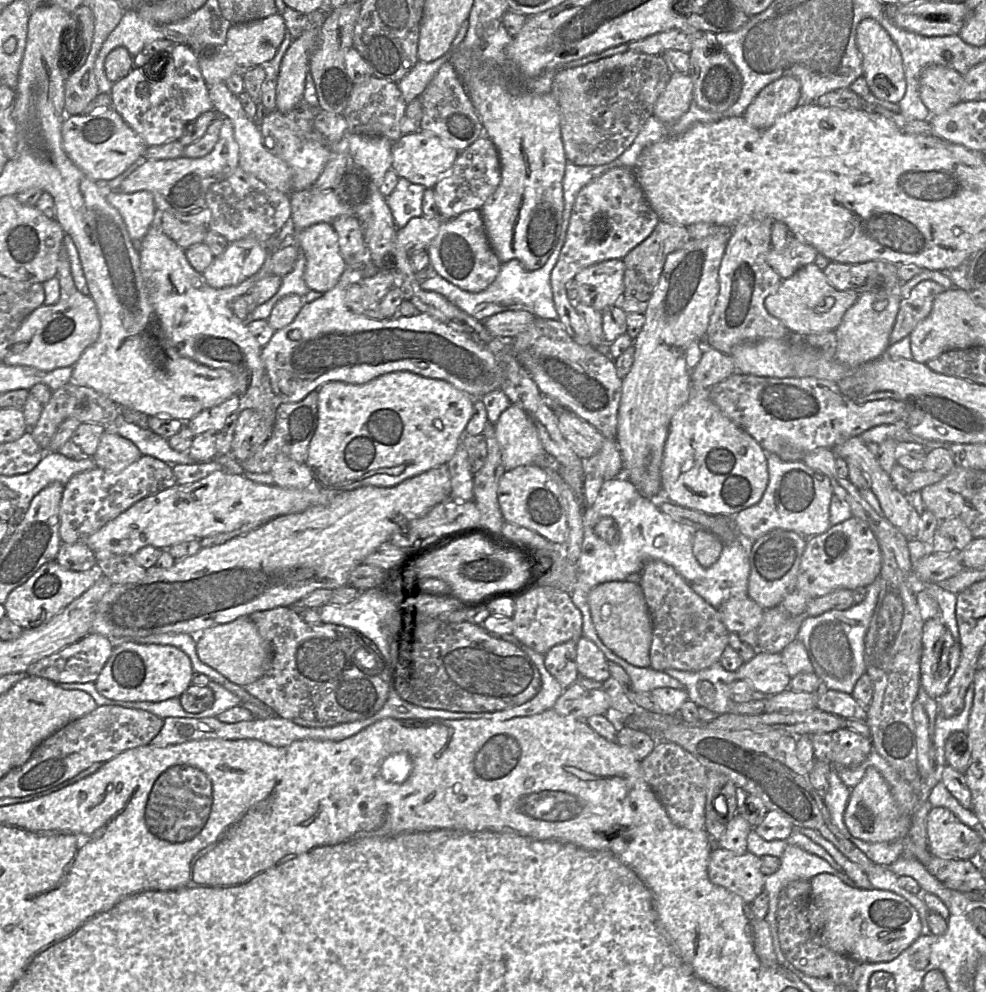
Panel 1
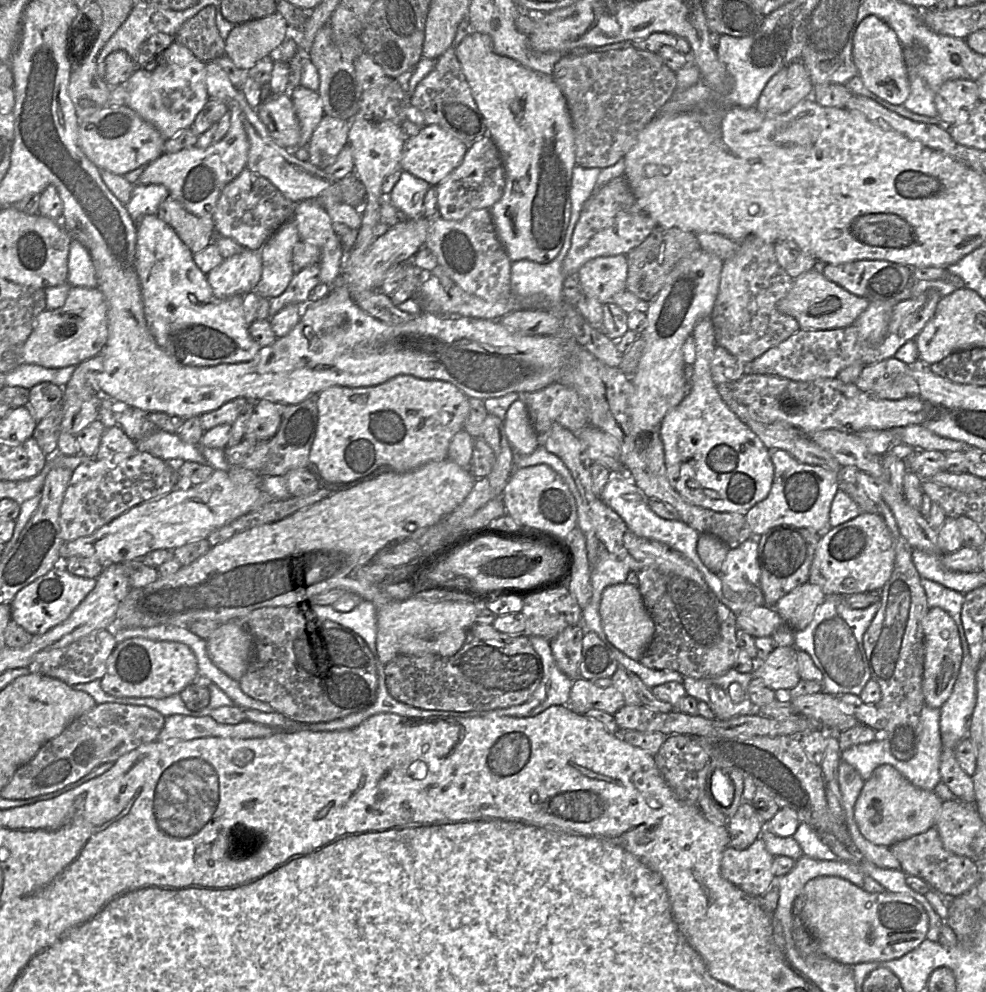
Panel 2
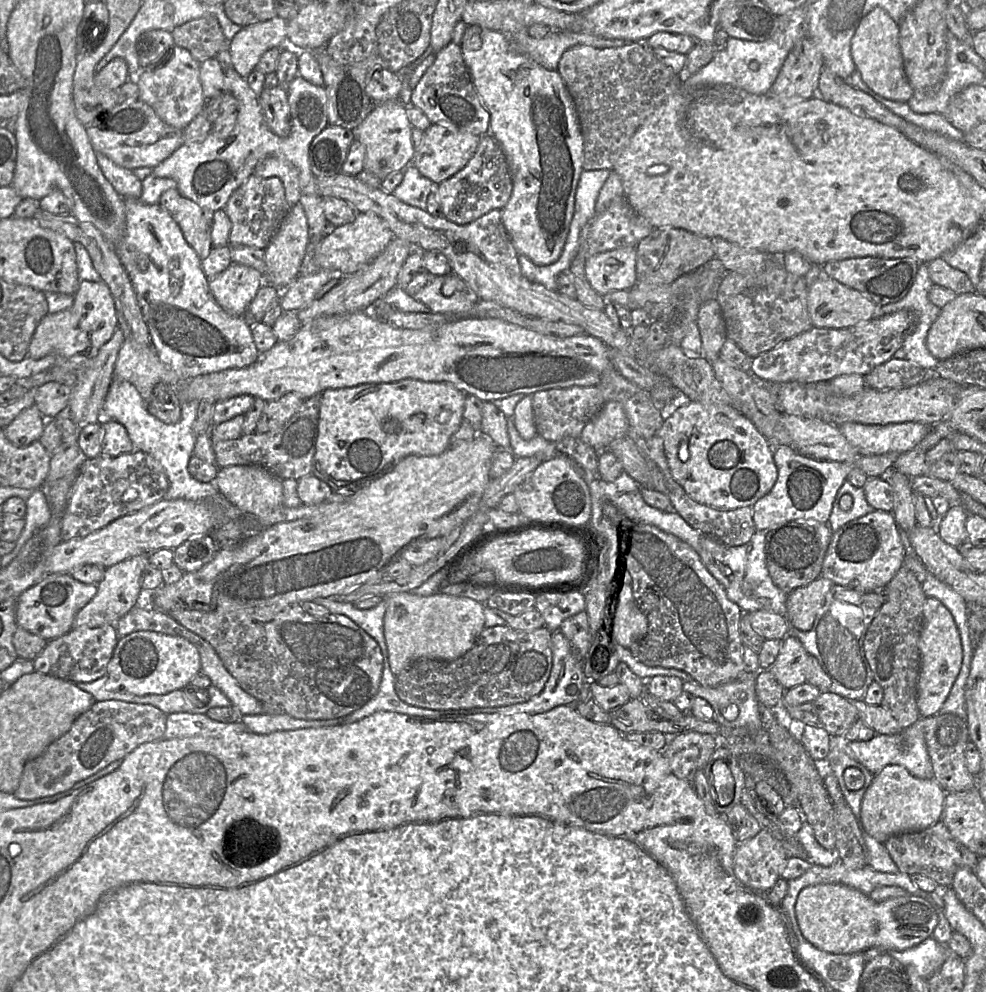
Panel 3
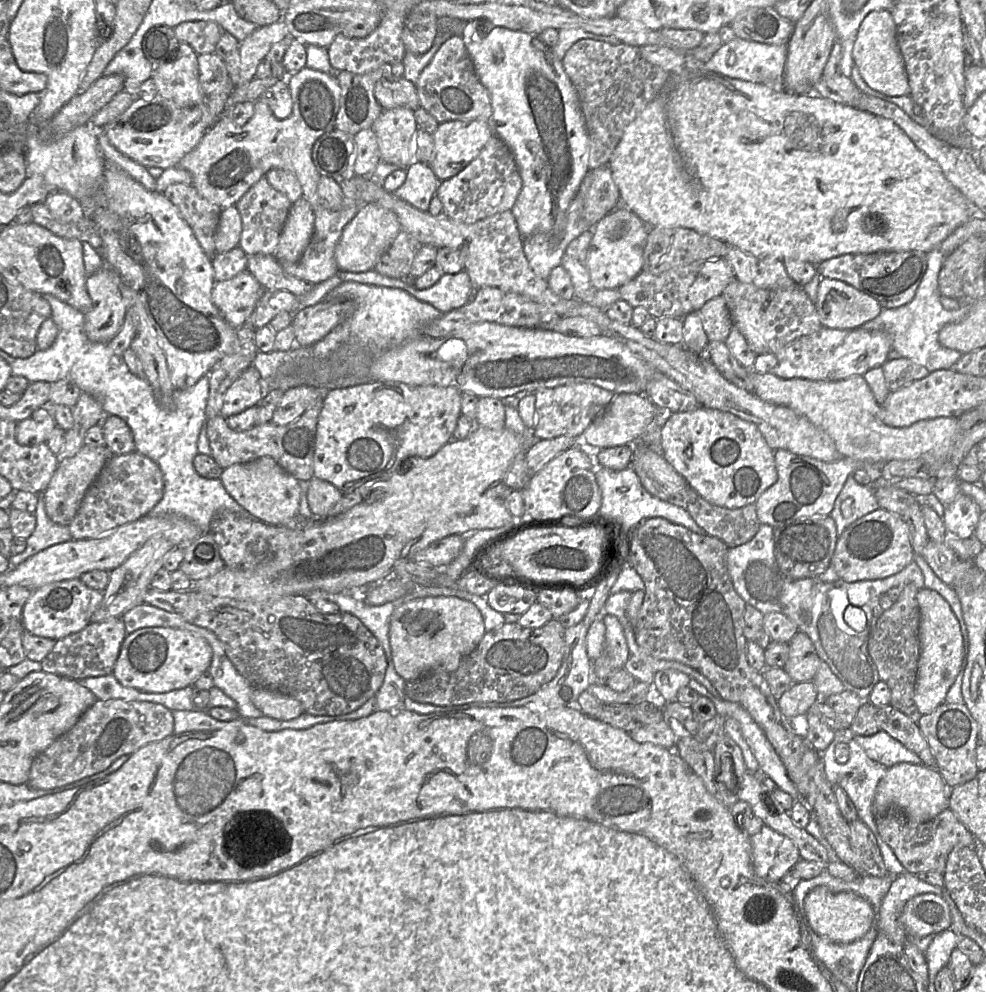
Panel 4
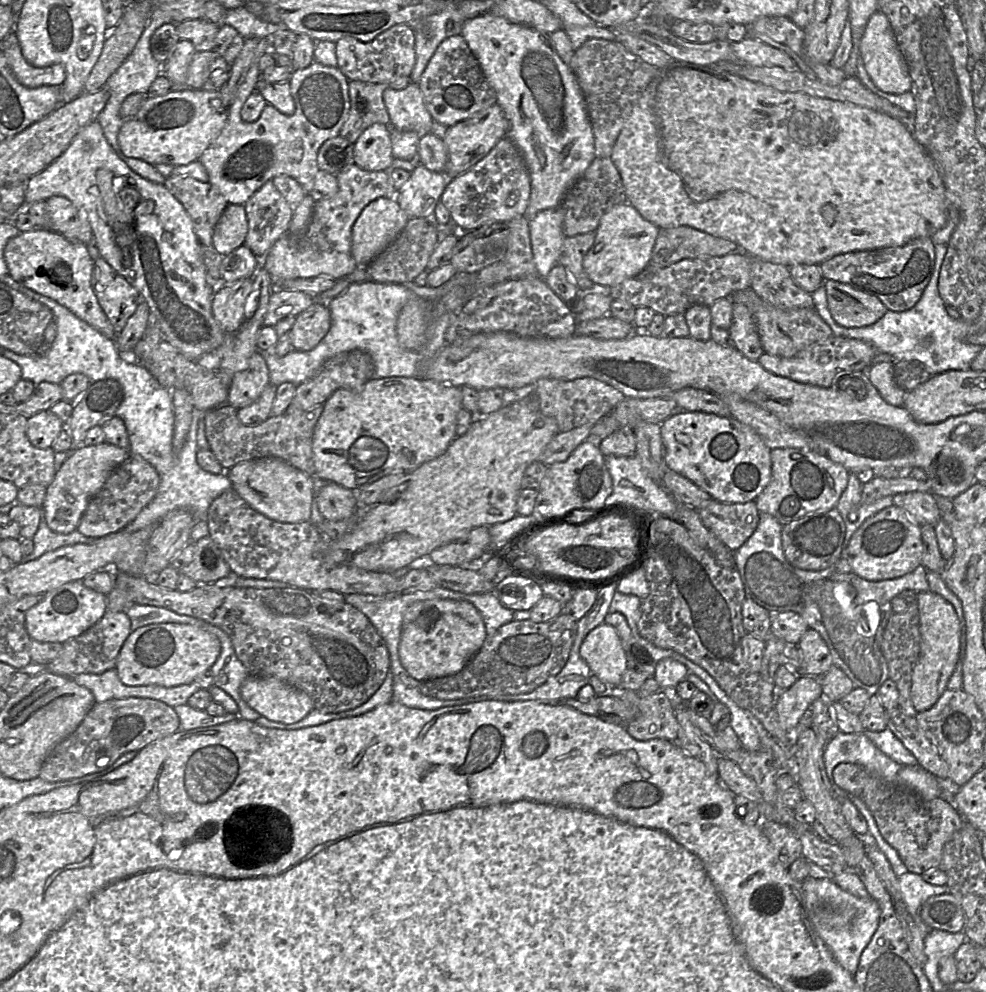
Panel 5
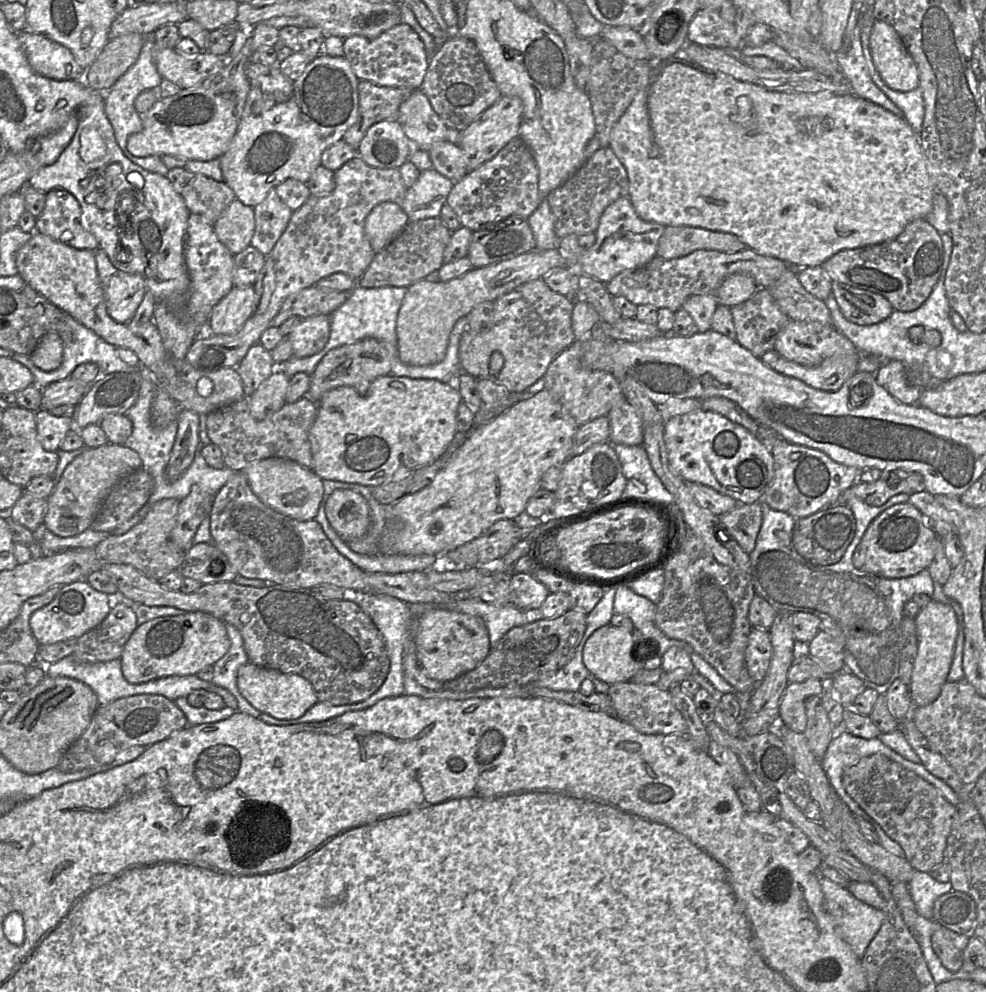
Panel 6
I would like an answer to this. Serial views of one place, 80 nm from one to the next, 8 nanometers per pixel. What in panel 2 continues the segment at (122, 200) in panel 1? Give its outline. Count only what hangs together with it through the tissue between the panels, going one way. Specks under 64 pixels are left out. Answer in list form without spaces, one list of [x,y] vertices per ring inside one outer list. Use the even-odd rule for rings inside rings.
[[[134,184],[131,198],[125,206],[137,224],[143,216],[157,214],[159,205],[168,195],[167,188],[161,184]]]

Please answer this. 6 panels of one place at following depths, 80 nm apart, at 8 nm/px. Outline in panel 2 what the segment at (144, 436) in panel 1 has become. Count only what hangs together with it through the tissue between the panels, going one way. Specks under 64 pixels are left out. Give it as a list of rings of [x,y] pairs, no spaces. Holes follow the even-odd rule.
[[[157,430],[136,443],[138,451],[147,452],[164,461],[182,459],[187,462],[207,464],[199,446],[184,443],[177,433],[170,434]]]

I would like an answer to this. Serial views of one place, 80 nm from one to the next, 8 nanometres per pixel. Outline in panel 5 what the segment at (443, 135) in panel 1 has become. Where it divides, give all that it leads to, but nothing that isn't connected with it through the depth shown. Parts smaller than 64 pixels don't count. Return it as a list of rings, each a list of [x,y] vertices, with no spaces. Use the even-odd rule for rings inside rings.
[[[462,35],[449,37],[439,45],[418,85],[433,120],[447,127],[468,120],[497,103],[495,90],[488,83],[477,58]]]

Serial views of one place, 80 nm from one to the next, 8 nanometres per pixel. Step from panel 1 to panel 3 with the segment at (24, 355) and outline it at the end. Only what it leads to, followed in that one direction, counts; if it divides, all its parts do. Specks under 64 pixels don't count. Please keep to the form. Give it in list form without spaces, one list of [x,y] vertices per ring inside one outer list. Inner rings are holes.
[[[81,281],[70,308],[48,313],[39,322],[29,344],[28,357],[41,359],[50,354],[66,359],[73,356],[94,357],[117,328],[115,304],[109,287],[103,281]]]

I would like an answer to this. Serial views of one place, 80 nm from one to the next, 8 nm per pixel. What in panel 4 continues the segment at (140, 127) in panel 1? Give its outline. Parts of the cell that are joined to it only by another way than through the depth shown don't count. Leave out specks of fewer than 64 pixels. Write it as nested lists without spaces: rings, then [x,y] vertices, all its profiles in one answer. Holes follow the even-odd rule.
[[[179,42],[165,62],[155,64],[151,79],[157,94],[179,107],[199,104],[204,95],[199,84],[197,57],[189,44]]]

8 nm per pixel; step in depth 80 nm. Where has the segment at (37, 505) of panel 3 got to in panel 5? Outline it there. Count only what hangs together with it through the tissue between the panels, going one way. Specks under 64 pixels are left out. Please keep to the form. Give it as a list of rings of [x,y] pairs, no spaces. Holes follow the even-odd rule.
[[[42,510],[41,522],[32,540],[34,542],[34,550],[30,555],[25,556],[21,563],[35,560],[47,552],[57,550],[64,546],[91,544],[96,539],[84,536],[77,530],[69,534],[60,534],[52,531],[45,522],[44,512]]]

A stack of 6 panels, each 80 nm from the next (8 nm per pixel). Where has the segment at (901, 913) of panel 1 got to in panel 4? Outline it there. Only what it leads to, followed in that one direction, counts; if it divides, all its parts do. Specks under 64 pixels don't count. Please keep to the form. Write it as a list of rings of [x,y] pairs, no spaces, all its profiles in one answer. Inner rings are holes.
[[[816,887],[805,896],[803,917],[815,934],[841,944],[862,938],[875,926],[876,920],[871,905],[863,898],[848,892],[834,892],[826,887]],[[924,894],[913,897],[903,908],[901,924],[911,939],[936,935],[951,929],[949,906],[943,896]]]

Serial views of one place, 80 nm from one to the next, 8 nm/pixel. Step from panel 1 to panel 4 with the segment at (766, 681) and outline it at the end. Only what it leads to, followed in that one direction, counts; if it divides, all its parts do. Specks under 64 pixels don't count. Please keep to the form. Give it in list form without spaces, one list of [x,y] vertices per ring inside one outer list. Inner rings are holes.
[[[798,632],[788,645],[789,657],[783,669],[793,683],[812,681],[822,662],[812,641],[805,633]]]

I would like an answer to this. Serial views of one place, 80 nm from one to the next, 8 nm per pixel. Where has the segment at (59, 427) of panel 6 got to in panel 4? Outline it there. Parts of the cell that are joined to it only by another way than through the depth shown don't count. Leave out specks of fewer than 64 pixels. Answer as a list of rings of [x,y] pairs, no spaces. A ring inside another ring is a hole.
[[[41,407],[34,411],[29,418],[17,422],[16,441],[24,446],[46,443],[55,427],[57,425],[47,407]]]

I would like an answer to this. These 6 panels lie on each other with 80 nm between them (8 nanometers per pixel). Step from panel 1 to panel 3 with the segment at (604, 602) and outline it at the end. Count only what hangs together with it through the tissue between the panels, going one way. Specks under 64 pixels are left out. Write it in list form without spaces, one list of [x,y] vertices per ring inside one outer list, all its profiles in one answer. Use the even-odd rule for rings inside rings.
[[[623,587],[609,602],[609,635],[612,642],[631,649],[647,630],[648,619],[636,602],[635,590]]]

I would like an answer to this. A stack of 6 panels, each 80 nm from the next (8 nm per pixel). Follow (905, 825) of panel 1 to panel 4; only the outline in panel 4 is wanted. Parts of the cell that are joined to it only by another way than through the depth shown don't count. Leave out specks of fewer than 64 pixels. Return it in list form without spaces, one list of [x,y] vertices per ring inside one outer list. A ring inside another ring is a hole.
[[[910,763],[893,765],[888,768],[876,788],[873,801],[873,812],[876,817],[876,823],[877,818],[889,809],[897,809],[917,822],[929,821],[949,808],[949,790],[936,768],[928,767],[924,764],[914,765]]]

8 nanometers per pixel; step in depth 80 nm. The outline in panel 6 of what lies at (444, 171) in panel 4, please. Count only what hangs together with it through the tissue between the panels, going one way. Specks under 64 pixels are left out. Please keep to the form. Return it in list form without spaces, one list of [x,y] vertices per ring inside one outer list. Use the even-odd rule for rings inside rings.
[[[501,96],[499,101],[489,107],[468,127],[461,131],[457,145],[462,149],[467,168],[472,171],[491,160],[510,141],[519,137],[519,128],[523,116],[523,102],[515,96]]]

